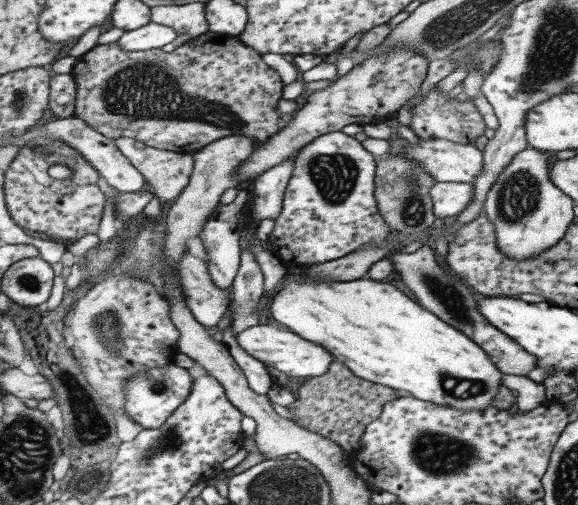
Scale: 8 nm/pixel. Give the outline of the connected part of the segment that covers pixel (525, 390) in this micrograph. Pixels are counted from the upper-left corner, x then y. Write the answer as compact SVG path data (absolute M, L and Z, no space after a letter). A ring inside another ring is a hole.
M502 373L500 383L506 388L517 391L516 404L522 412L529 411L545 402L542 383L533 382L525 376Z

